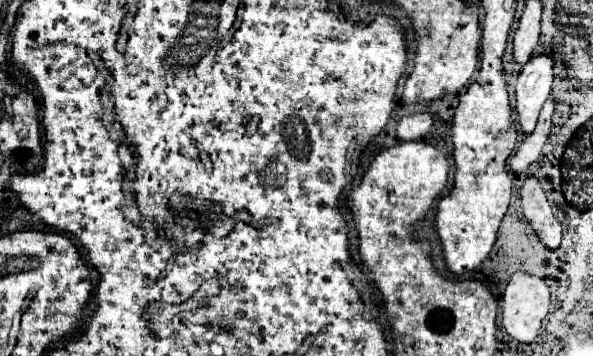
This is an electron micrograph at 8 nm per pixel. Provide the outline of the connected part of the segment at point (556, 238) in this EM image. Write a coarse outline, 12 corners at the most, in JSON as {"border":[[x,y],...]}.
{"border":[[529,176],[520,192],[522,211],[541,242],[557,248],[555,220],[541,182]]}

